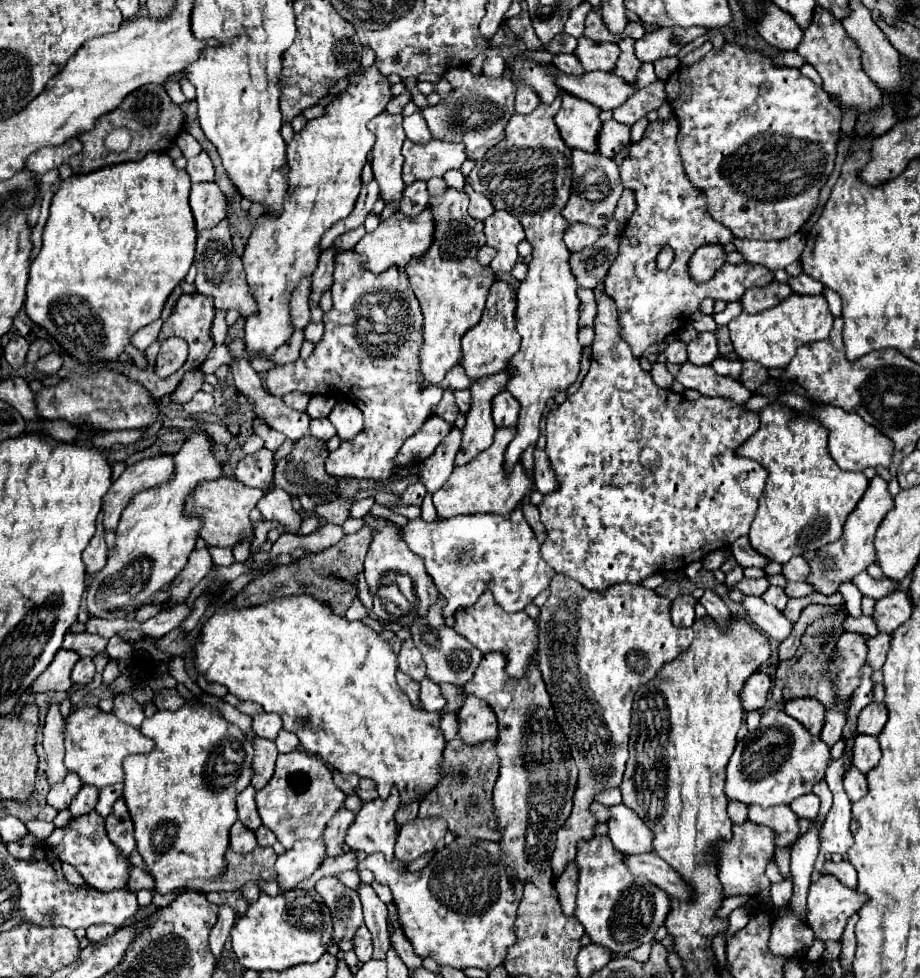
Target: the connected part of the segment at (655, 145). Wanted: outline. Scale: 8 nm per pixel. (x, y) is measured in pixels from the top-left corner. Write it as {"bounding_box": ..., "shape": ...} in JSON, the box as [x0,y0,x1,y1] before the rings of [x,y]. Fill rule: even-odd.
{"bounding_box":[604,120,774,354],"shape":[[[678,120],[650,122],[642,140],[630,146],[628,156],[620,164],[620,176],[624,188],[636,194],[636,212],[620,232],[620,254],[612,264],[604,280],[606,294],[614,298],[620,320],[620,334],[632,348],[632,354],[640,354],[664,336],[678,332],[692,312],[698,310],[704,298],[734,302],[750,288],[764,288],[772,284],[774,274],[764,266],[747,262],[725,263],[706,284],[696,284],[688,276],[688,258],[704,244],[726,244],[734,236],[720,222],[712,220],[706,210],[704,194],[694,188],[684,174],[682,160],[676,146]],[[662,246],[674,248],[674,262],[668,270],[656,268],[656,254]]]}

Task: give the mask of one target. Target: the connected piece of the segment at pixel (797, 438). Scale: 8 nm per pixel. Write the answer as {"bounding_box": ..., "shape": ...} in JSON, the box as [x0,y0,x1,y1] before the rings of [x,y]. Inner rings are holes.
{"bounding_box":[738,404,868,564],"shape":[[[770,404],[760,410],[760,428],[738,448],[740,456],[752,458],[768,472],[756,518],[750,528],[750,544],[768,560],[786,564],[792,556],[818,550],[842,536],[848,514],[868,488],[862,472],[844,472],[826,448],[828,432],[816,420],[792,414],[788,406]]]}

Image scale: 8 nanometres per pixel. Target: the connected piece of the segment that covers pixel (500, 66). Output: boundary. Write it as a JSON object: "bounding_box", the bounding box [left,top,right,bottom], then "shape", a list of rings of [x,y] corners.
{"bounding_box":[482,50,506,78],"shape":[[[490,50],[488,58],[484,60],[482,74],[488,78],[500,78],[504,74],[504,70],[506,70],[506,62],[502,60],[502,56],[496,50]]]}

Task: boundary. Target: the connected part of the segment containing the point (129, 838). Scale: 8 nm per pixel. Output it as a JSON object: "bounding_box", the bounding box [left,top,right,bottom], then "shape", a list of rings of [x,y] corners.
{"bounding_box":[106,798,136,858],"shape":[[[122,798],[116,800],[112,814],[106,818],[106,832],[108,832],[108,838],[112,840],[112,844],[116,844],[116,848],[126,858],[130,858],[130,854],[136,850],[136,840],[134,840],[134,832],[132,832],[132,818],[130,818],[130,812]]]}

